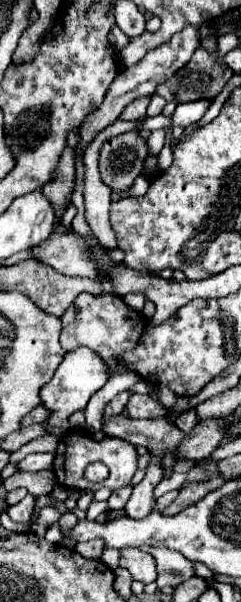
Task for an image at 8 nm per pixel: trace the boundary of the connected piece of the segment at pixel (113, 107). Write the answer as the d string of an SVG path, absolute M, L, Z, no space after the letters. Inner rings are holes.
M185 25L177 35L173 35L173 39L153 51L149 51L137 65L131 65L131 67L125 67L117 77L115 81L111 83L107 95L105 95L105 101L101 103L101 107L97 111L93 111L85 123L81 125L79 133L81 133L81 143L79 143L79 149L85 149L93 137L103 131L107 125L115 123L117 117L121 115L121 111L137 97L145 97L145 95L153 95L155 87L163 81L167 81L177 69L181 69L185 63L189 63L193 51L201 45L201 37L199 37L199 27L193 27L193 25Z

